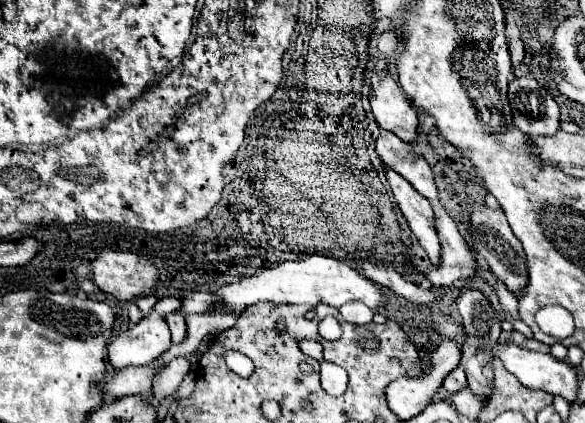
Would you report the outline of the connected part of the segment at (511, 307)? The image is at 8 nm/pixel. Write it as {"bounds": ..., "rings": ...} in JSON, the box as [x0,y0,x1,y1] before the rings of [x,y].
{"bounds":[493,281,517,317],"rings":[[[497,281],[493,287],[495,287],[495,295],[497,295],[499,303],[501,303],[501,309],[503,309],[505,313],[517,317],[517,313],[515,313],[515,309],[517,309],[517,295],[511,293],[501,281]]]}

